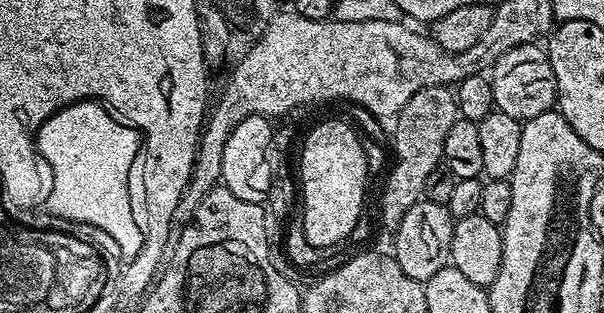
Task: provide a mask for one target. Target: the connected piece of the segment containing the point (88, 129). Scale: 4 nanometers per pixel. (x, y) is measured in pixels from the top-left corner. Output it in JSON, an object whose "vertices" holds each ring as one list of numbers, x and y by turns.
{"vertices":[[84,101,62,107,56,115,50,115,39,143,43,143,43,157,49,161,53,173,48,212,55,219,88,223,104,231,124,255,124,260,137,257,137,253,141,253,139,240,142,235,135,230,127,182,133,157,141,146,140,132,130,123,116,118,104,104]]}

